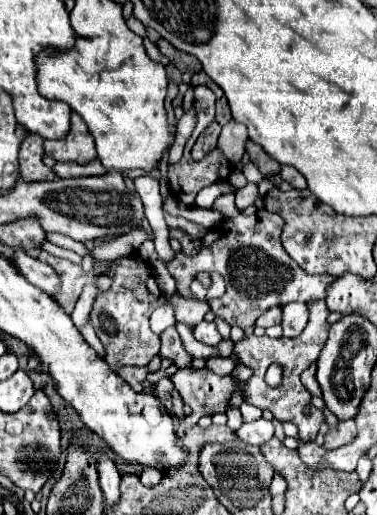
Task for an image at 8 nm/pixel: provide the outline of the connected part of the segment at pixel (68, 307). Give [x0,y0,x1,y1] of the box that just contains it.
[39,251,97,313]

